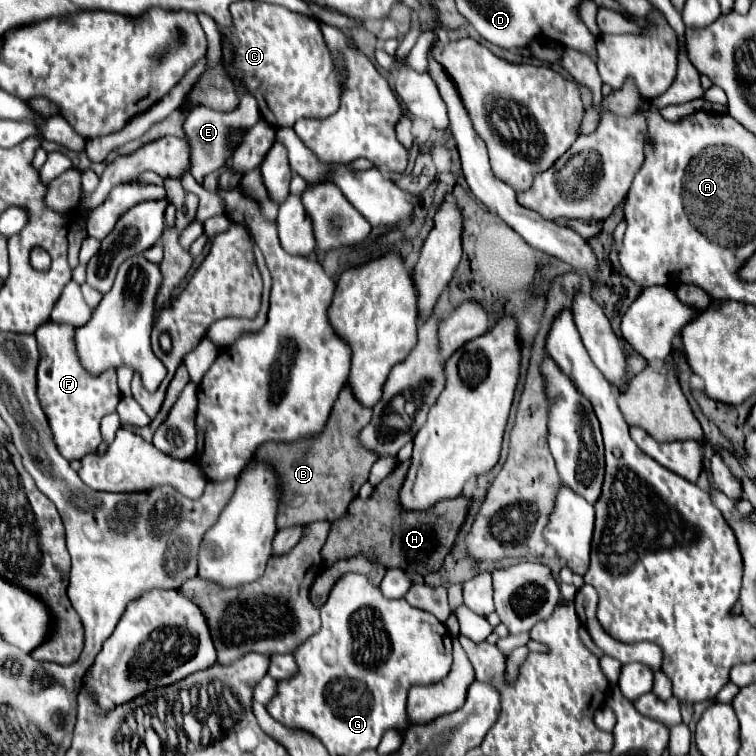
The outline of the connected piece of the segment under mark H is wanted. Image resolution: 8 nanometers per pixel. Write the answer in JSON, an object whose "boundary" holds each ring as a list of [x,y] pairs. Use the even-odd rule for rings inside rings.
{"boundary":[[[409,459],[405,463],[399,463],[397,469],[375,487],[373,495],[367,501],[357,497],[355,501],[351,501],[345,517],[331,523],[329,539],[321,551],[325,565],[331,565],[339,559],[349,559],[355,553],[365,553],[369,557],[381,555],[381,563],[387,569],[399,567],[407,573],[419,575],[437,571],[443,565],[443,559],[451,553],[457,533],[469,513],[471,499],[461,495],[457,499],[437,501],[427,511],[403,511],[403,507],[397,503],[397,493],[405,481],[409,465]]]}

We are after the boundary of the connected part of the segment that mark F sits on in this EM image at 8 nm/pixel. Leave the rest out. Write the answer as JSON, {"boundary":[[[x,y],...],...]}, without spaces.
{"boundary":[[[49,321],[35,331],[35,337],[41,353],[37,369],[37,389],[41,405],[53,429],[55,445],[67,461],[81,459],[87,453],[97,451],[103,441],[99,423],[107,413],[113,413],[121,401],[115,369],[107,369],[107,373],[99,375],[91,375],[87,369],[83,369],[79,355],[75,353],[75,325]]]}

